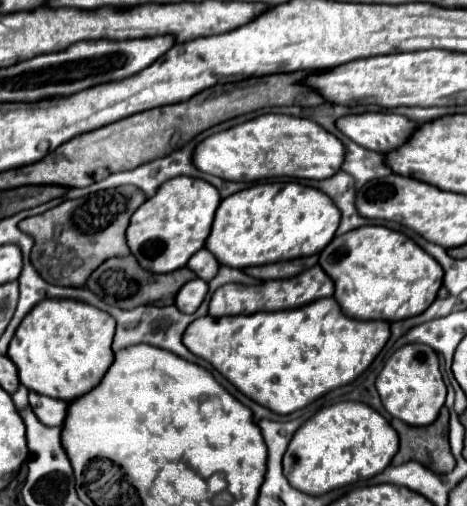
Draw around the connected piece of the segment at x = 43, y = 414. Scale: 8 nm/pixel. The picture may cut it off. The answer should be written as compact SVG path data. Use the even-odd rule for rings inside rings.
M32 391L30 393L30 407L40 423L44 423L48 427L60 427L64 423L64 417L66 417L68 403Z

